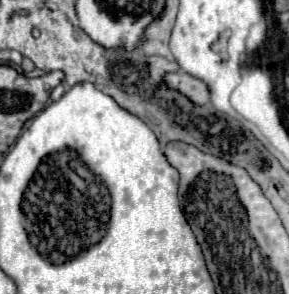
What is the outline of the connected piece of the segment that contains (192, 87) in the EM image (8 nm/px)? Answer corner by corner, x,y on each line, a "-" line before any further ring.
167,74
165,78
165,84
183,92
185,96
189,96
195,104
207,104
211,100
211,92
207,88
207,84
203,84
203,80
199,78
193,78
189,74

